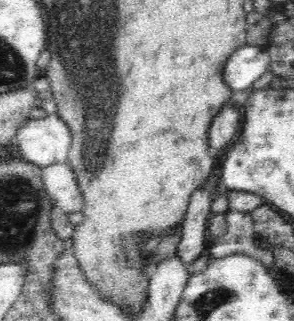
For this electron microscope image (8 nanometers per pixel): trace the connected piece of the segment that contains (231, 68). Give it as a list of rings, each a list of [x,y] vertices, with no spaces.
[[[263,46],[237,48],[226,61],[223,79],[231,91],[243,91],[270,69],[270,55]]]

